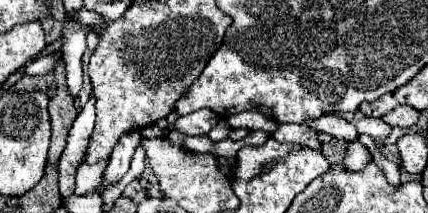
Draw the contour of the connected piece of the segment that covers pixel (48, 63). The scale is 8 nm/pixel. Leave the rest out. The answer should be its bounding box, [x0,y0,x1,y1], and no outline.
[24,55,56,77]

